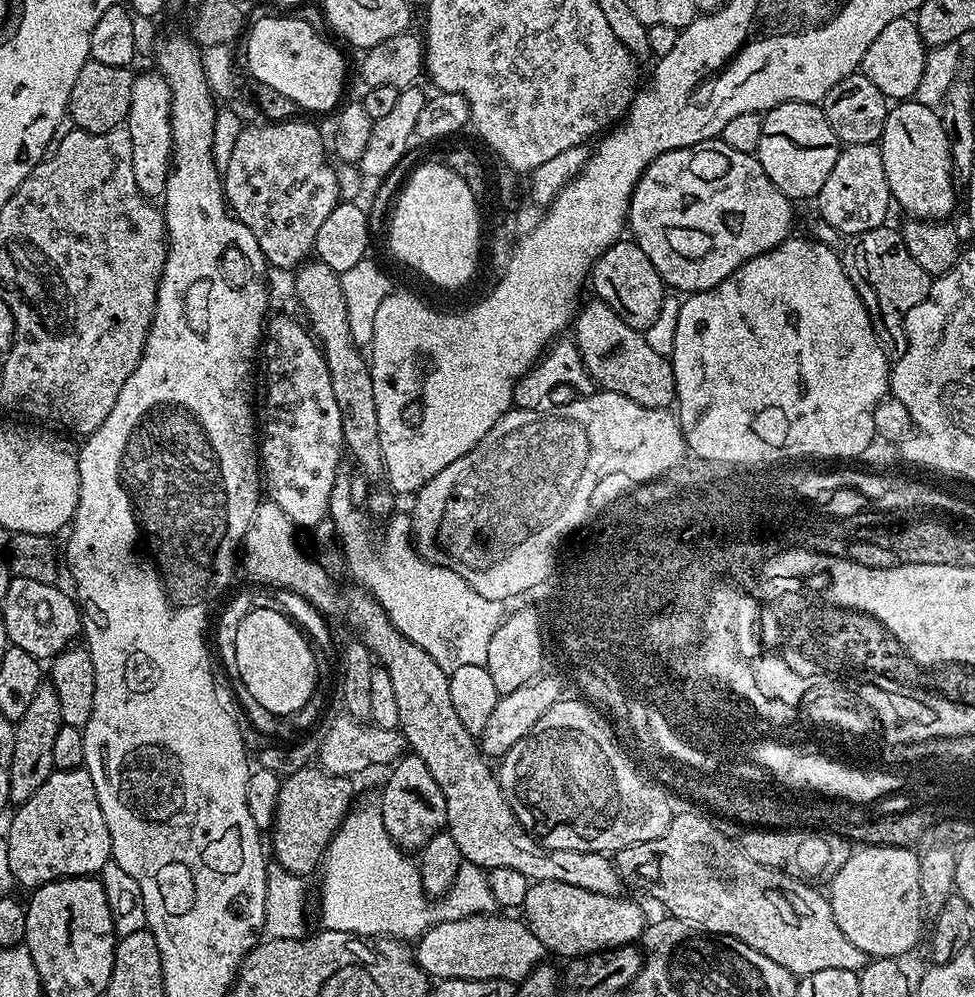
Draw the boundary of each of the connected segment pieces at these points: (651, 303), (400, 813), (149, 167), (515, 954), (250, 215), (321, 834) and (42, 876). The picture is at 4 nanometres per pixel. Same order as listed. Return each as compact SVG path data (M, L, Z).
M621 238L615 244L605 250L596 263L593 264L590 273L590 288L593 288L595 299L606 302L626 326L634 330L647 333L654 322L658 322L658 314L662 314L662 306L666 295L664 280L654 270L654 262L631 238Z
M405 754L391 765L388 781L384 784L384 793L380 796L378 807L386 834L395 844L409 854L419 853L420 849L434 838L448 823L446 818L446 798L442 796L442 786L434 782L426 762L414 754Z
M159 71L144 72L132 81L132 101L126 127L130 134L130 154L134 166L134 182L145 198L163 197L172 166L172 99L170 86Z
M477 914L461 920L444 920L425 930L415 941L420 969L429 978L442 980L523 981L545 959L546 950L523 919L507 920L497 914Z
M300 119L252 122L241 127L228 163L222 168L224 199L232 215L258 238L264 259L273 269L295 269L313 255L318 229L341 199L336 169L332 164L328 165L328 156L324 153L326 140L310 121Z
M318 766L300 768L281 781L274 821L270 827L270 833L272 833L270 850L271 853L273 850L275 863L279 867L286 869L297 878L305 878L304 876L308 875L315 867L316 869L319 867L328 844L351 811L352 803L350 804L350 802L354 794L352 783L354 782L351 777L332 775Z
M81 766L74 770L53 770L50 778L30 794L26 803L19 805L8 828L8 865L12 879L17 885L25 884L28 890L35 890L42 884L49 884L71 876L96 876L112 860L110 826L102 818L102 806L98 806L98 794L94 790L94 778L88 769Z

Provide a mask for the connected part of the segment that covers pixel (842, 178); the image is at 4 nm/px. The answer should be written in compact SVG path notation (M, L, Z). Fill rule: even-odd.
M879 143L841 147L838 162L834 162L834 170L830 170L826 182L822 182L822 190L814 198L815 204L820 211L819 219L844 238L885 227L887 220L884 219L888 216L888 207L893 207L894 201L886 182Z

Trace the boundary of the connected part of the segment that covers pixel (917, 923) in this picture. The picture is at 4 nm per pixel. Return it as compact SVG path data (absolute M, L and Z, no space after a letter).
M860 846L830 881L830 914L838 922L838 930L858 946L869 958L904 958L920 940L926 913L922 902L922 886L918 886L919 855L910 848Z

